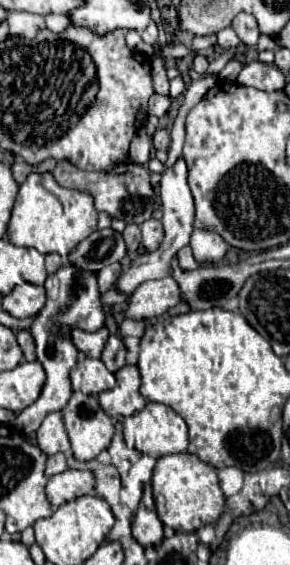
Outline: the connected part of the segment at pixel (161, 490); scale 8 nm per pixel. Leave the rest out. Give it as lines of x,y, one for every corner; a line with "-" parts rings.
184,452
158,458
152,476
152,488
160,520
176,532
194,532
200,526
216,524
220,514
224,512
226,496
218,486
216,468
204,464
196,454

